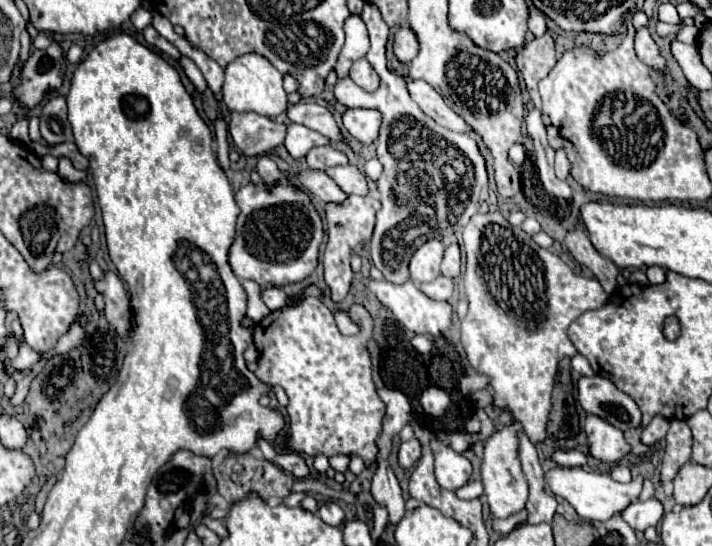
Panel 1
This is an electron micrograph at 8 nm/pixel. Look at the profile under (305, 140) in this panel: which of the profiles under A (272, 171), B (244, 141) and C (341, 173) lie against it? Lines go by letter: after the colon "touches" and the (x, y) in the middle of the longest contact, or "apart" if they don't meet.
A: apart
B: touches (285, 135)
C: apart

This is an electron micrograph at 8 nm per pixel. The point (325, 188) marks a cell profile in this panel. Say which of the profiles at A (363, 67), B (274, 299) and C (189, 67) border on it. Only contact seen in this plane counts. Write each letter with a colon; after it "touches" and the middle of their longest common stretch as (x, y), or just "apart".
A: apart
B: apart
C: apart

